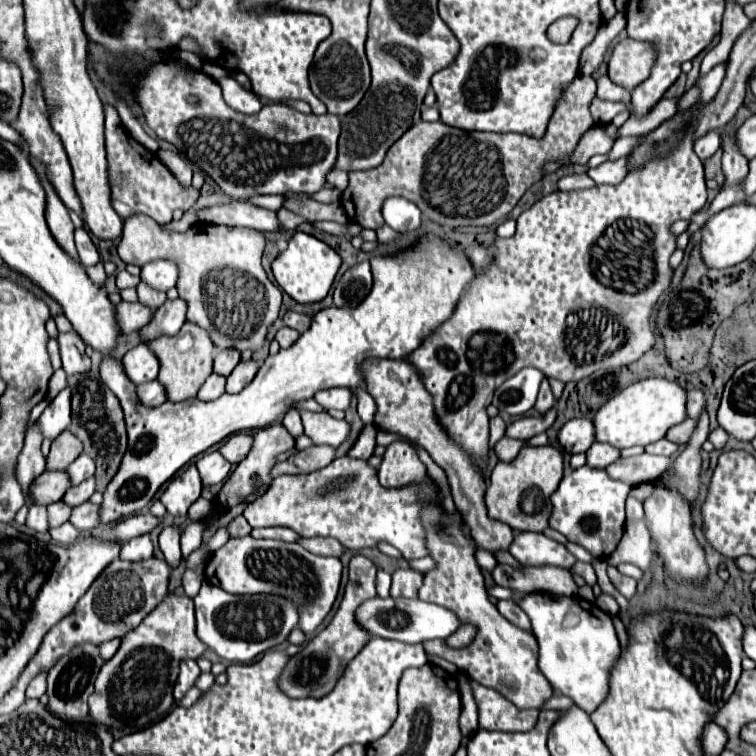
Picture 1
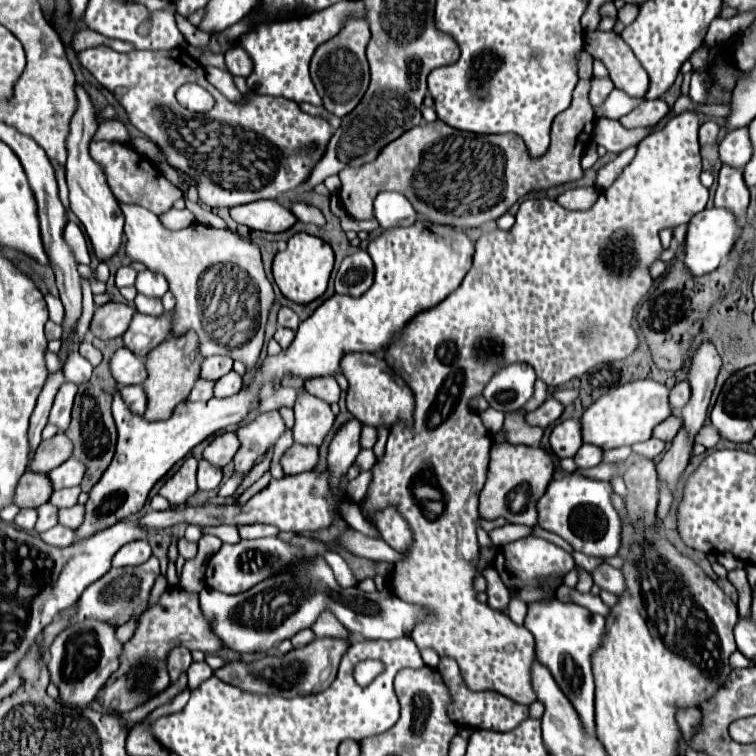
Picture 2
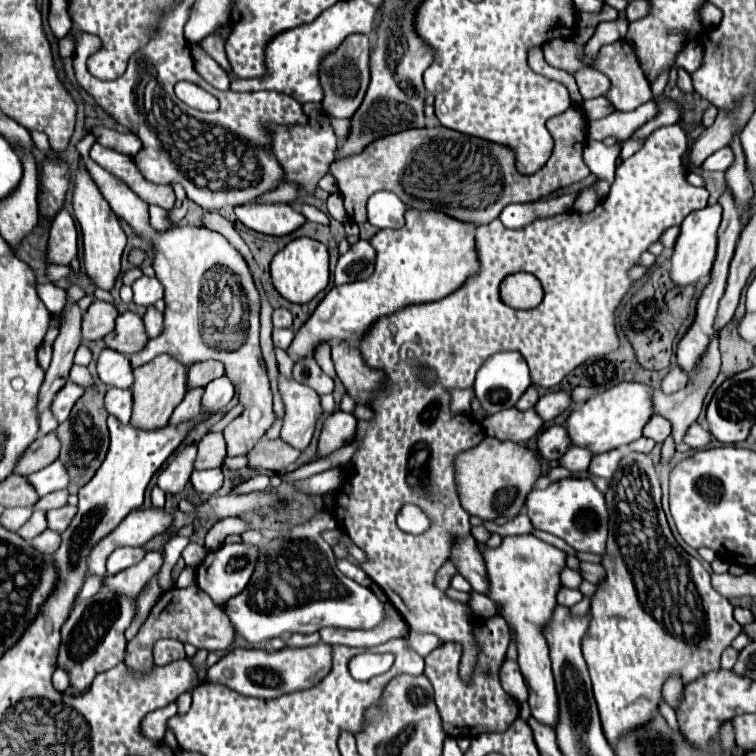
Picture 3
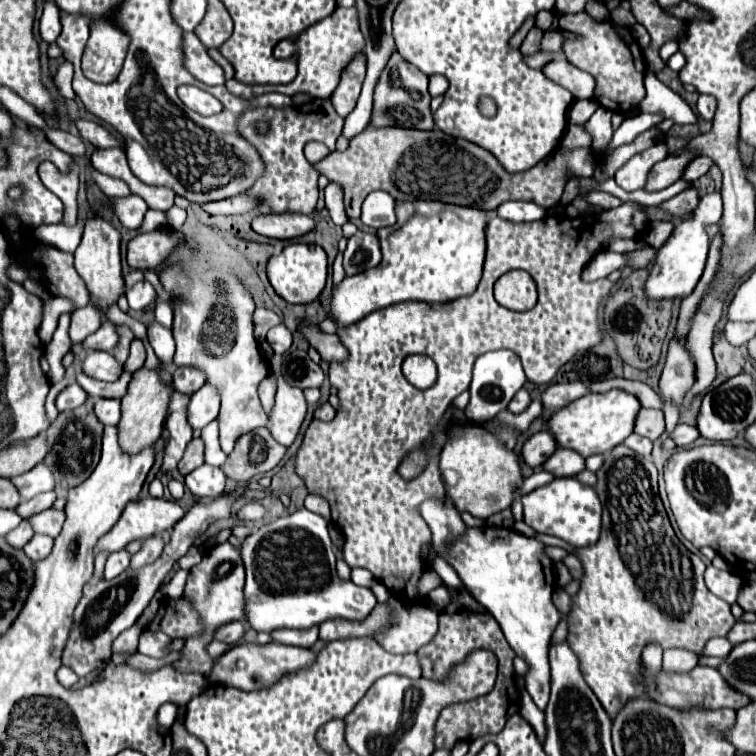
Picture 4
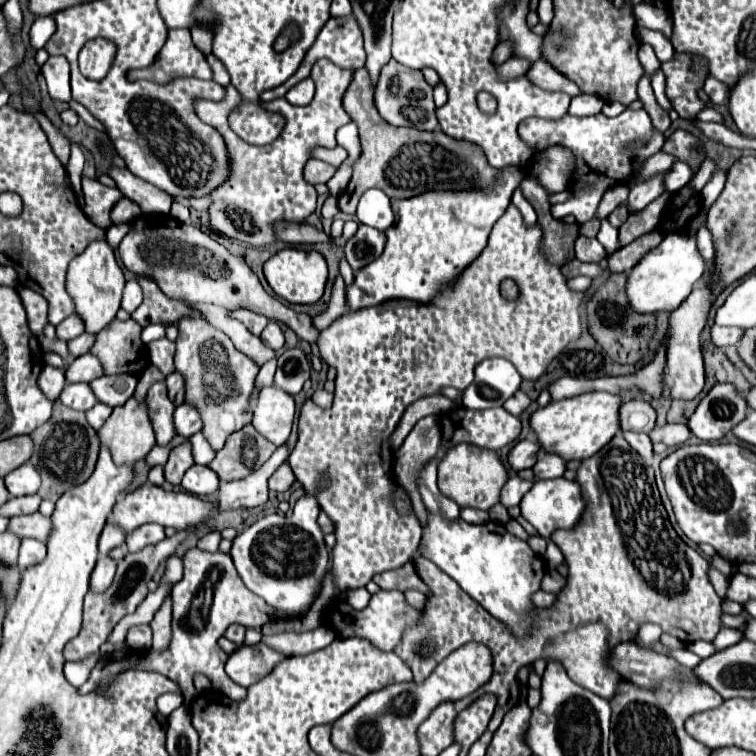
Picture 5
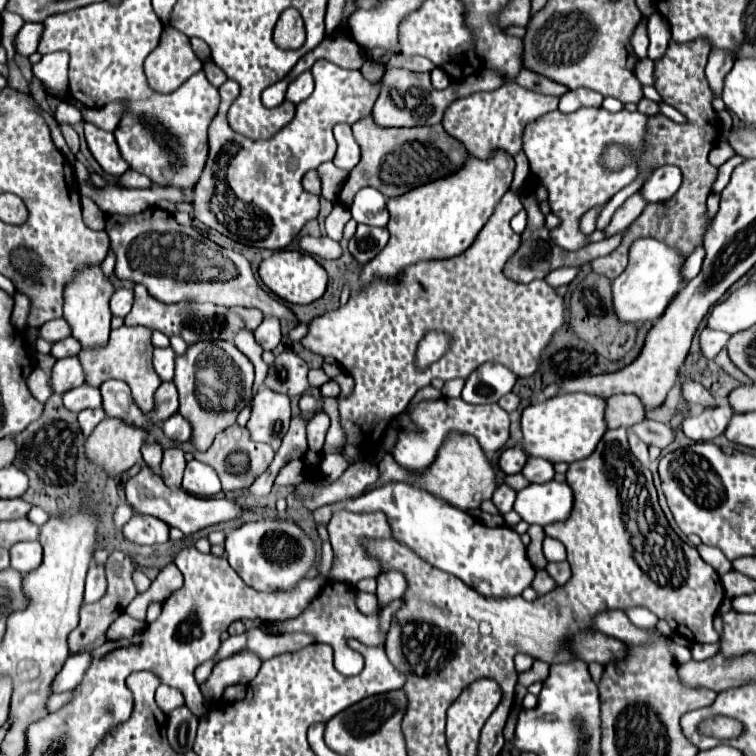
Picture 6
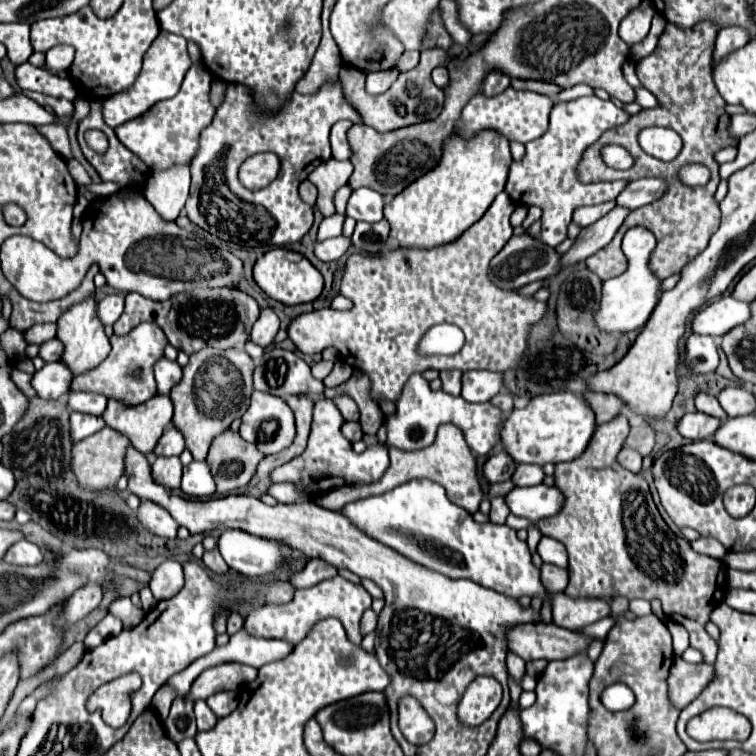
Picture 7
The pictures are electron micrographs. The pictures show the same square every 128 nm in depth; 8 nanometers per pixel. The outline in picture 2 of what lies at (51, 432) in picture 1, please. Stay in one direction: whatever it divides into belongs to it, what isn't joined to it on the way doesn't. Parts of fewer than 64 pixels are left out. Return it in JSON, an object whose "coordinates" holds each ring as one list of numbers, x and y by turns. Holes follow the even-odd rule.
{"coordinates":[[64,382,60,392,56,394,56,400,52,404,52,410,50,410,50,424,58,426,58,430,66,430,68,424,70,424,70,410,72,410,72,402,74,402,74,396,76,396,76,384,72,382]]}

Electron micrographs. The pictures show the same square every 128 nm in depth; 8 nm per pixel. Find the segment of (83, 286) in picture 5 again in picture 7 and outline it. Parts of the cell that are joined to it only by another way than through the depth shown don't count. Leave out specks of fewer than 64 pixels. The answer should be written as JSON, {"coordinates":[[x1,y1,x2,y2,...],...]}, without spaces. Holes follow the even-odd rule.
{"coordinates":[[88,296,86,300,64,310,62,316,58,318,58,336,56,338,62,340,64,348,66,348,62,362,72,368,74,376,78,376,80,372,84,372,88,368,98,366,110,352,110,342,108,342,108,336,104,332,104,324,100,324,96,308,98,308,96,296]]}

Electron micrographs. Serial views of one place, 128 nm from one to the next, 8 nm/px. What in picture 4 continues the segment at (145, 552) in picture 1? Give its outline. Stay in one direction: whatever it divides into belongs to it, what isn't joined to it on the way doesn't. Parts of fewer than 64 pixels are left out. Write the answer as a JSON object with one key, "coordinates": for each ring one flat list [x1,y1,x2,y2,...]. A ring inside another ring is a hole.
{"coordinates":[[120,550,120,552,112,552,106,560,106,570,104,570,104,578,112,580,116,578,120,572,124,572,128,566,130,566,130,560,132,560,132,554,126,552,126,550]]}

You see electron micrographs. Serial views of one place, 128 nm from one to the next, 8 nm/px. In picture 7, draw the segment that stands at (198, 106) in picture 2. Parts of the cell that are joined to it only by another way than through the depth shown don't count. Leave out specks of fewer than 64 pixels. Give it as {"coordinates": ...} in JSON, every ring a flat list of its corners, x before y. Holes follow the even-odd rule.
{"coordinates":[[394,68,380,70,380,72,370,72,368,78,366,78,366,92,368,94,382,94,382,92,386,92,392,86,392,82,396,80,398,74,400,72,394,70],[328,82,310,96,292,94,290,102,276,116,256,116,250,90,242,84,228,84,224,100,212,124,200,136,200,148,192,158,192,188,186,204,188,218,210,234,240,244,278,248,300,242,312,228,314,208,298,194,298,184,312,168,330,160,330,128,338,120,360,124,358,110,346,100,342,82],[258,152,274,152,280,158,280,172,264,190,248,190,238,180,242,162]]}

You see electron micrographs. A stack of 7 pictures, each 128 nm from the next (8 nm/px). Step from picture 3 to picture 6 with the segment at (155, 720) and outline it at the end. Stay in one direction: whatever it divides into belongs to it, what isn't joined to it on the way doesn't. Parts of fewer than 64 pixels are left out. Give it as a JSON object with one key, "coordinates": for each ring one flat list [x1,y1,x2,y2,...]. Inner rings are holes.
{"coordinates":[[162,684,156,690,156,704,160,706,162,712,170,712,170,710,174,710,178,706,184,706,184,696,176,688,170,688,170,686]]}

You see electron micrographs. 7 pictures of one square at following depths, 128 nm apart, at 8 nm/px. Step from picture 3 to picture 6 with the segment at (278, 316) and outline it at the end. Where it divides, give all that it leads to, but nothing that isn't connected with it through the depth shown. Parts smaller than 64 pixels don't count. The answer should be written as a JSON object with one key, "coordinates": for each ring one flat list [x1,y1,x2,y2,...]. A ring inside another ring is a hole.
{"coordinates":[[136,284,134,286,136,300,130,310,130,314,124,318,126,326,148,326,152,330,160,330,166,336,182,336,186,344,198,342,198,340,230,340,240,328,256,330,262,322,262,314,256,308,224,308,214,304,196,304,196,302,176,302,176,304,164,304,158,302,154,296,148,294,146,286]]}

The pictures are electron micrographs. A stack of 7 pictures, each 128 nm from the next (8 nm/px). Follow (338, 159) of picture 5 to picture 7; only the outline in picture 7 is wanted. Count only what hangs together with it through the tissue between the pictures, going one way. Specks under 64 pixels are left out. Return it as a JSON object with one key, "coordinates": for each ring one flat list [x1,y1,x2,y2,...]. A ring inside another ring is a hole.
{"coordinates":[[332,158,332,160,320,164,308,176,308,180,312,184,316,184,316,188,318,188,316,206,322,210,324,216,330,216,334,212,334,194,340,186,344,186,348,182,350,174,352,174,352,164,350,162,338,162,338,160]]}

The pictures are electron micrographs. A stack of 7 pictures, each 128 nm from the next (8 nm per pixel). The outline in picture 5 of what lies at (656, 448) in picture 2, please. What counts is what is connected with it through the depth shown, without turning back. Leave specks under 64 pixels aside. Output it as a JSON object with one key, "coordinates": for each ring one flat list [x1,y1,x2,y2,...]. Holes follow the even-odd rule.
{"coordinates":[[622,432,624,440,650,464,652,462,652,442,648,438,648,434,634,434,634,432]]}

